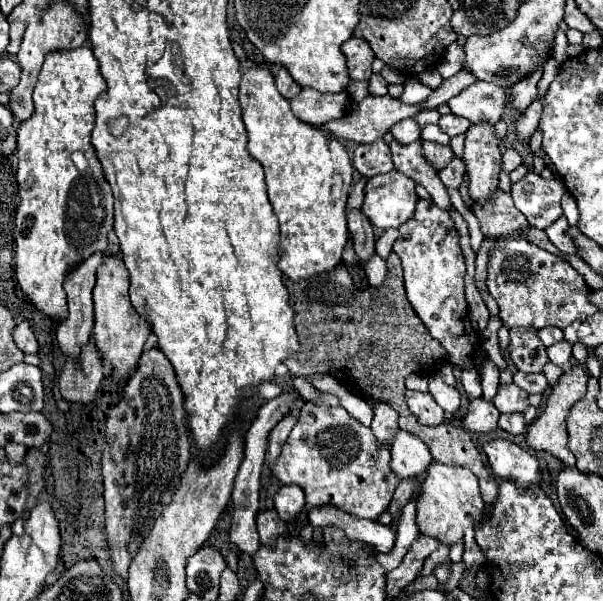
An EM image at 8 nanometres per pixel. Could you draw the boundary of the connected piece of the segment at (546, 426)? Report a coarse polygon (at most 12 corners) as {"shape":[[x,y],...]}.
{"shape":[[573,365],[527,427],[527,445],[575,465],[565,417],[585,395],[587,373]]}

